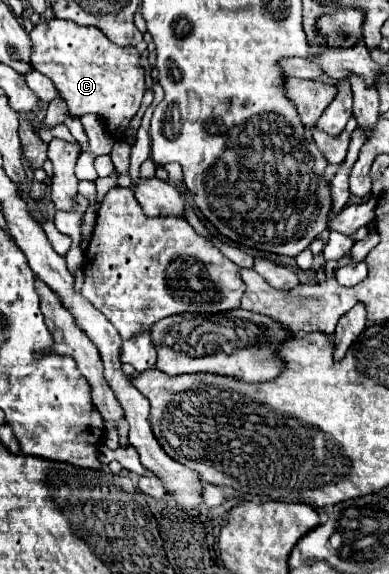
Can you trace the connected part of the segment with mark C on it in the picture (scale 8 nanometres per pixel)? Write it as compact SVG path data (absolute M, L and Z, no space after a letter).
M58 18L34 26L30 38L34 44L34 68L54 82L60 98L68 104L70 116L82 118L84 114L96 114L106 122L112 136L120 140L132 116L140 110L146 90L146 74L138 62L140 52L132 46L116 46L98 28L78 26Z

